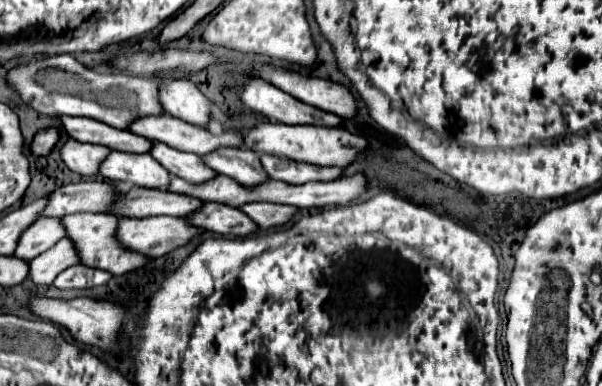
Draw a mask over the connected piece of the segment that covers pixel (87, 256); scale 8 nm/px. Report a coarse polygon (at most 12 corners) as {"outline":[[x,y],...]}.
{"outline":[[115,215],[63,217],[83,265],[125,275],[149,257],[115,243]]}

